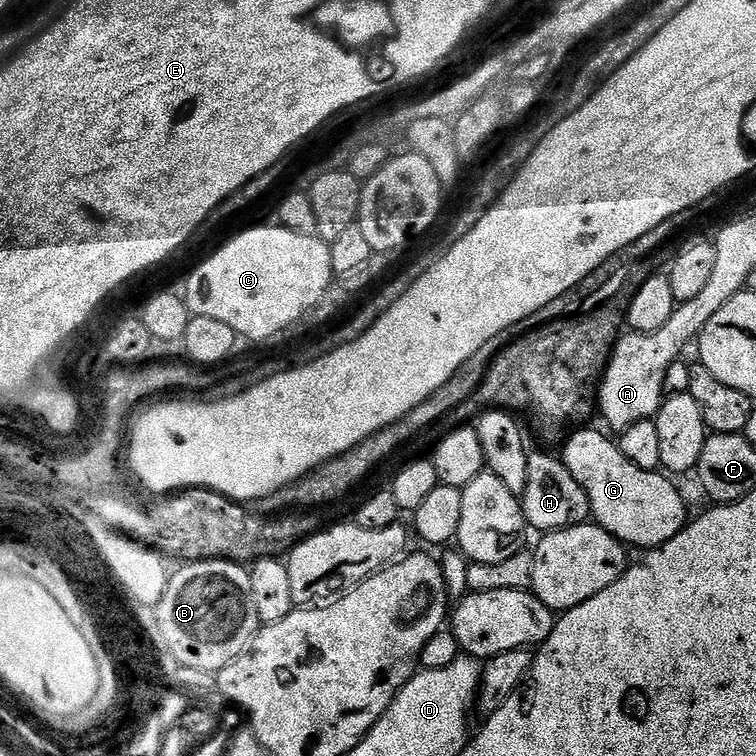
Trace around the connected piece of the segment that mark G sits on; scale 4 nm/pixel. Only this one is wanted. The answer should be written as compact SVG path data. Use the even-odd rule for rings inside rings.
M576 430L567 437L562 459L578 486L586 490L592 507L591 519L614 539L633 549L651 550L670 542L690 520L683 494L668 481L671 479L663 471L651 472L634 466L613 437L611 440L600 432L584 431L588 430Z

